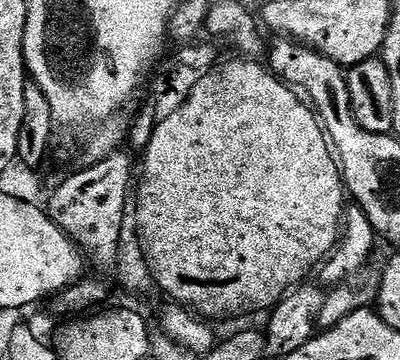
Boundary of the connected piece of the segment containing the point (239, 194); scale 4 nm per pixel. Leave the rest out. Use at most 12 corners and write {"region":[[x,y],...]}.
{"region":[[263,62],[201,74],[139,176],[152,282],[268,313],[346,188]]}

